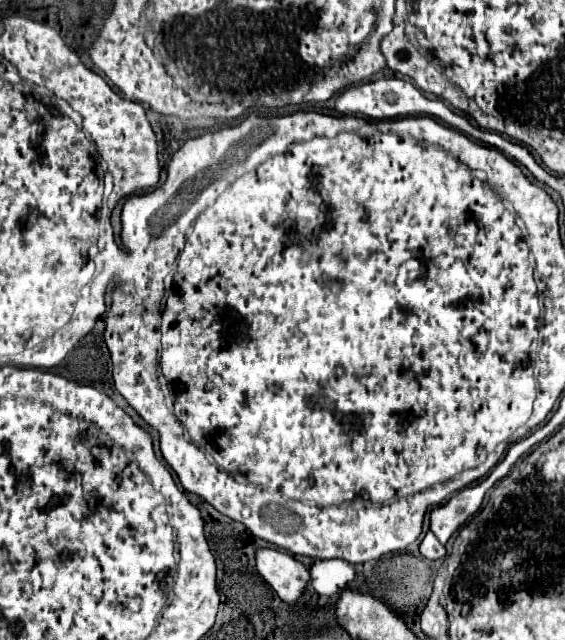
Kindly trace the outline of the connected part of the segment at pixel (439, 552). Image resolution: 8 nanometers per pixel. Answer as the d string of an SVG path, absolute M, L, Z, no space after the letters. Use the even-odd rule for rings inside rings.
M426 532L424 540L420 542L420 554L428 560L438 560L438 558L444 558L446 548L438 542L438 538L432 532Z

